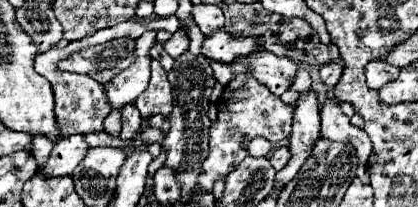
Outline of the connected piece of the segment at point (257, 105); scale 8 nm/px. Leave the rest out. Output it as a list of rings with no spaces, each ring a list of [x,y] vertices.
[[[237,75],[225,87],[221,99],[217,101],[219,117],[211,123],[209,129],[209,155],[203,161],[201,175],[199,175],[199,191],[211,191],[215,179],[229,175],[237,165],[247,157],[249,141],[255,137],[265,137],[269,141],[283,141],[291,133],[293,121],[293,107],[283,103],[279,97],[271,95],[271,91],[261,85],[251,75]]]

